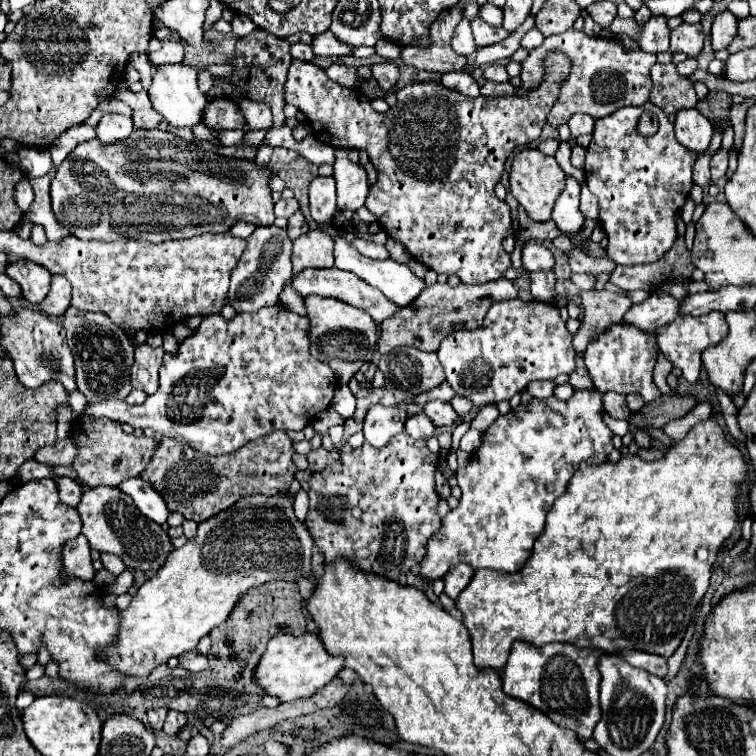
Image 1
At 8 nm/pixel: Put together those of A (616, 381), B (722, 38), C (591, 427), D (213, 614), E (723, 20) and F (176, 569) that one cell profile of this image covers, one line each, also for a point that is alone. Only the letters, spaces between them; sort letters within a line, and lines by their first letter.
A
B E
C
D F

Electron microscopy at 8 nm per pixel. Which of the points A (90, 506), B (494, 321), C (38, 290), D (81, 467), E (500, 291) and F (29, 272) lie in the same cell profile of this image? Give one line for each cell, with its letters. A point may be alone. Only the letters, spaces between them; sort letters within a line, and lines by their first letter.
A
B
C F
D
E

